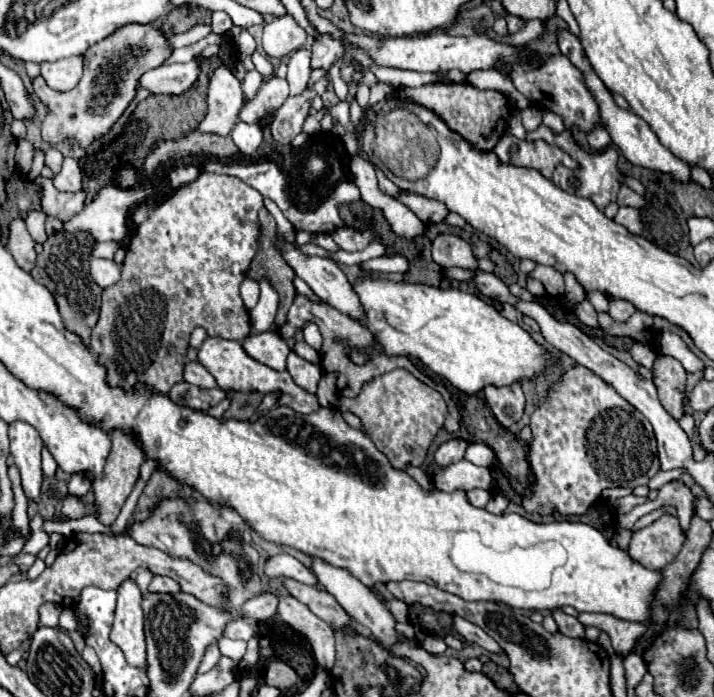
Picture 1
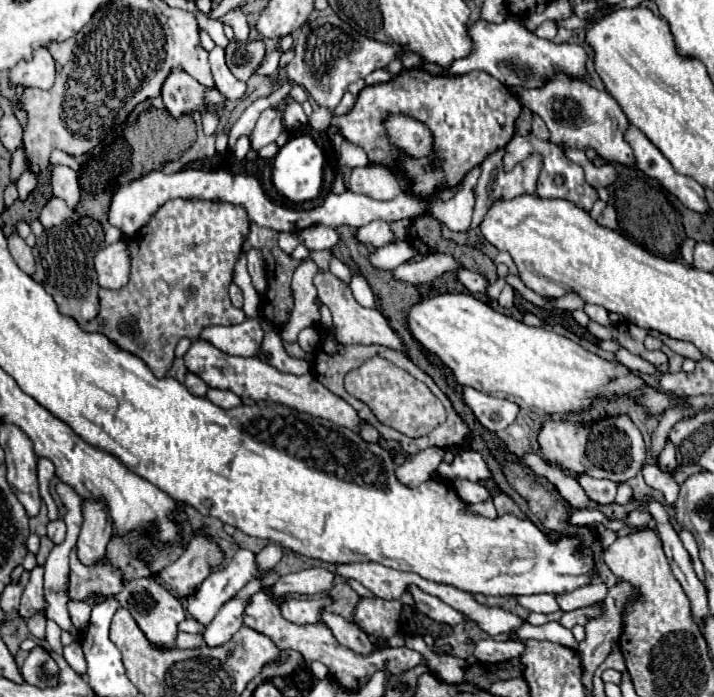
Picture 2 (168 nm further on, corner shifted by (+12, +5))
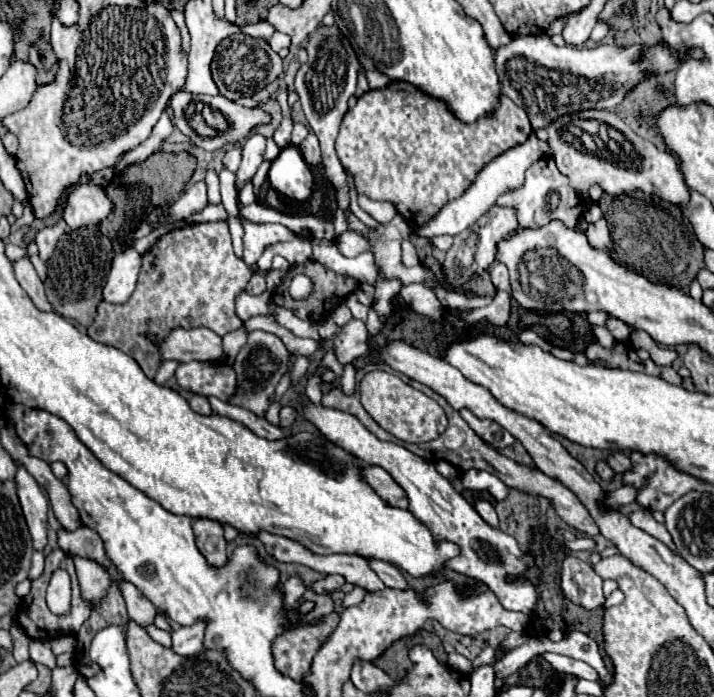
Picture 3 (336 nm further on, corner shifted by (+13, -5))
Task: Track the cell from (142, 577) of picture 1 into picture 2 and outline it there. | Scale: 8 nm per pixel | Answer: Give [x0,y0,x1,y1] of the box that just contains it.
[71,551,123,601]

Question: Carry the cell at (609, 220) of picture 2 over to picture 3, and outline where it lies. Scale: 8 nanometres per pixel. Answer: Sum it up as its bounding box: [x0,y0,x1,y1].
[586,219,612,249]

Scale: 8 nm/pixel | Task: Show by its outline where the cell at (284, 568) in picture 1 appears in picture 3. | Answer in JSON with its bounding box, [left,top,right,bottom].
[172,621,206,657]

